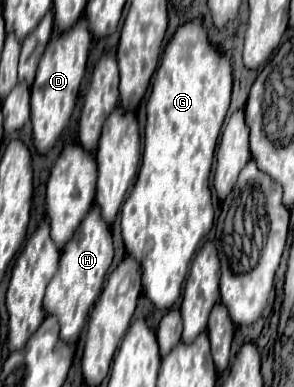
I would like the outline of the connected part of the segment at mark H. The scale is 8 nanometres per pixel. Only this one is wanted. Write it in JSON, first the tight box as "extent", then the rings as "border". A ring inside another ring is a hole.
{"extent":[43,205,113,345],"border":[[[93,205],[89,215],[83,219],[79,229],[75,231],[73,239],[65,245],[59,261],[59,271],[47,285],[47,293],[43,299],[43,309],[45,315],[55,315],[59,319],[61,327],[61,341],[67,345],[75,345],[83,327],[87,325],[89,313],[99,299],[103,285],[105,285],[105,275],[111,267],[113,261],[113,239],[109,225],[103,223],[99,215],[99,207]]]}

